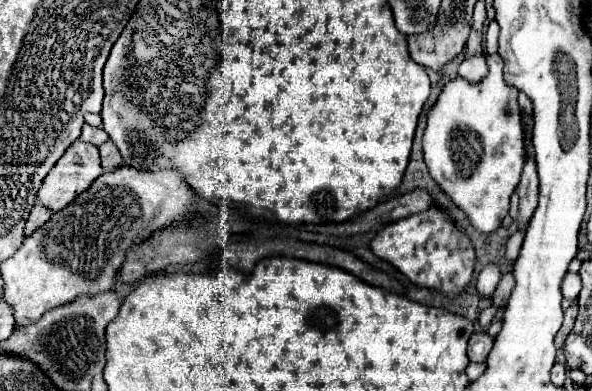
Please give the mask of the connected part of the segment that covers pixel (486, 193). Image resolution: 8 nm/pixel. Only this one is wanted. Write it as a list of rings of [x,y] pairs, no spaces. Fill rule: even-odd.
[[[499,54],[487,56],[487,66],[487,76],[477,84],[457,76],[443,86],[427,114],[423,158],[433,180],[467,214],[471,224],[491,234],[509,212],[509,200],[525,164],[525,146],[517,106],[519,90],[505,84]]]

